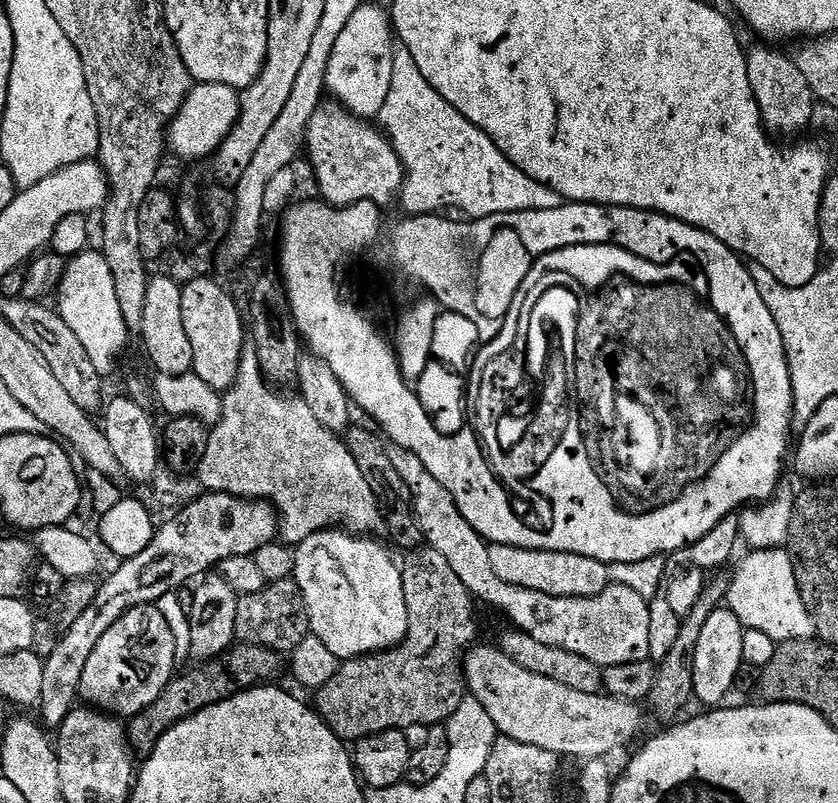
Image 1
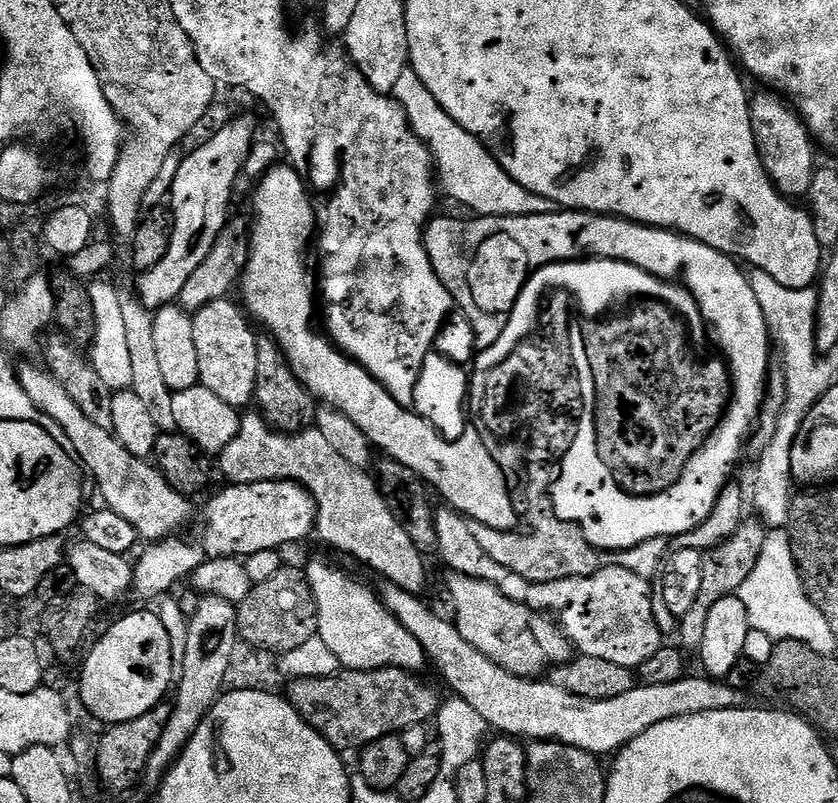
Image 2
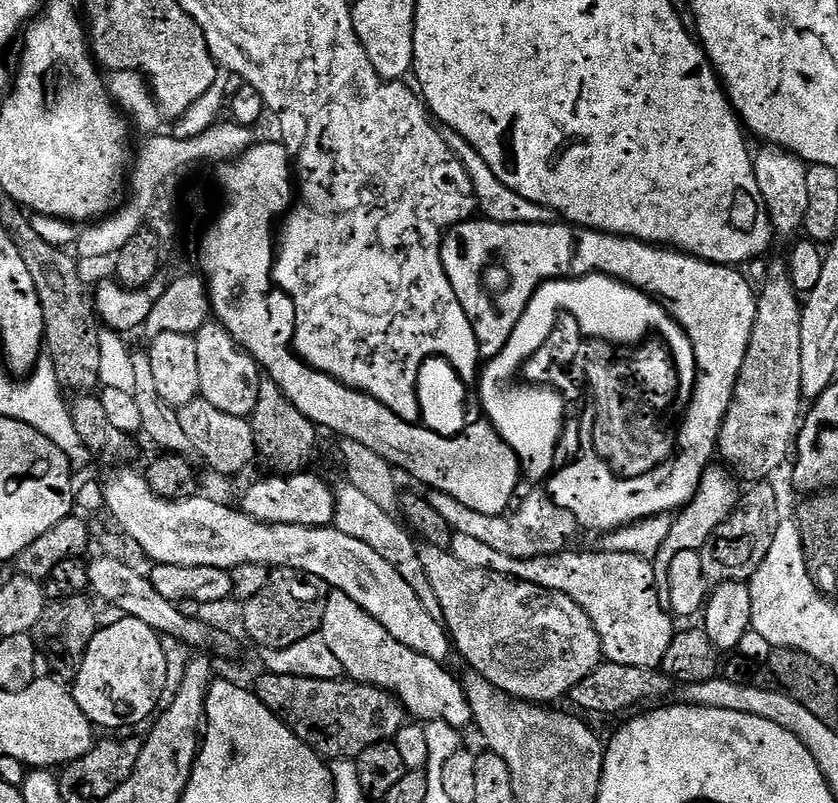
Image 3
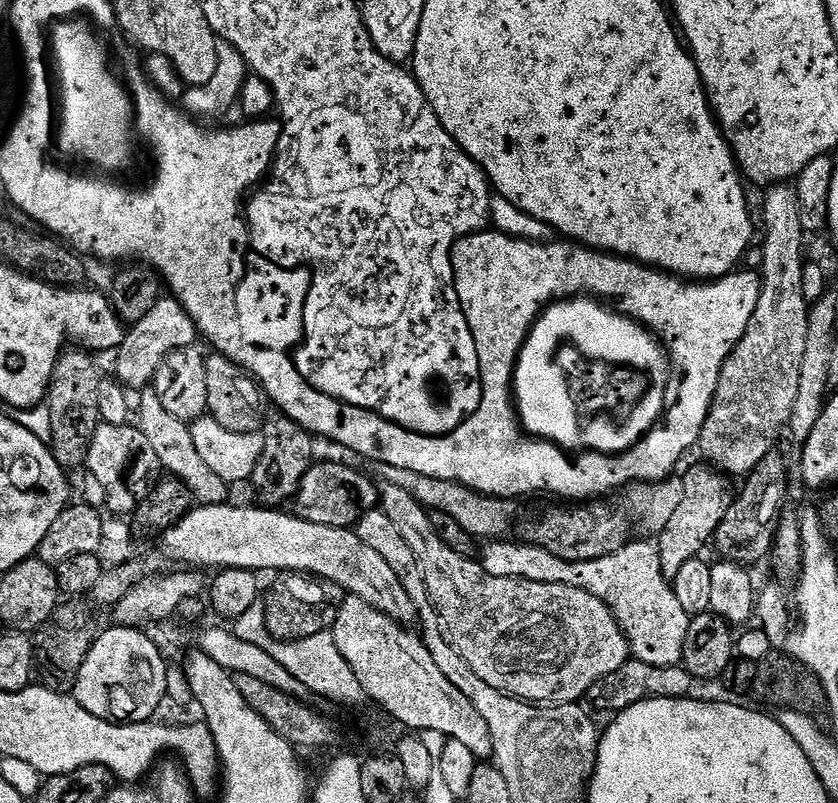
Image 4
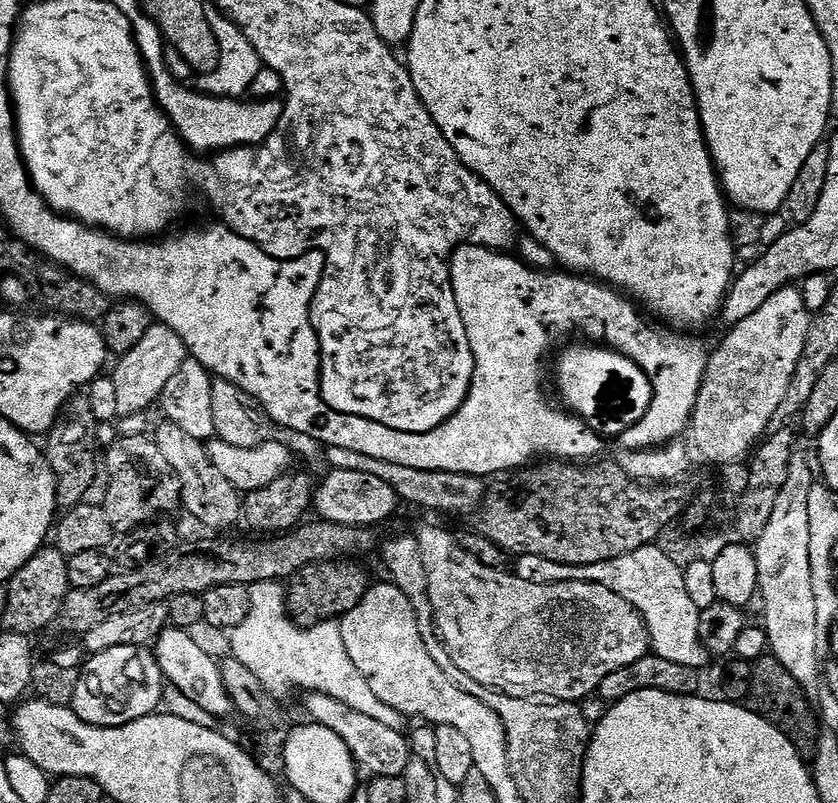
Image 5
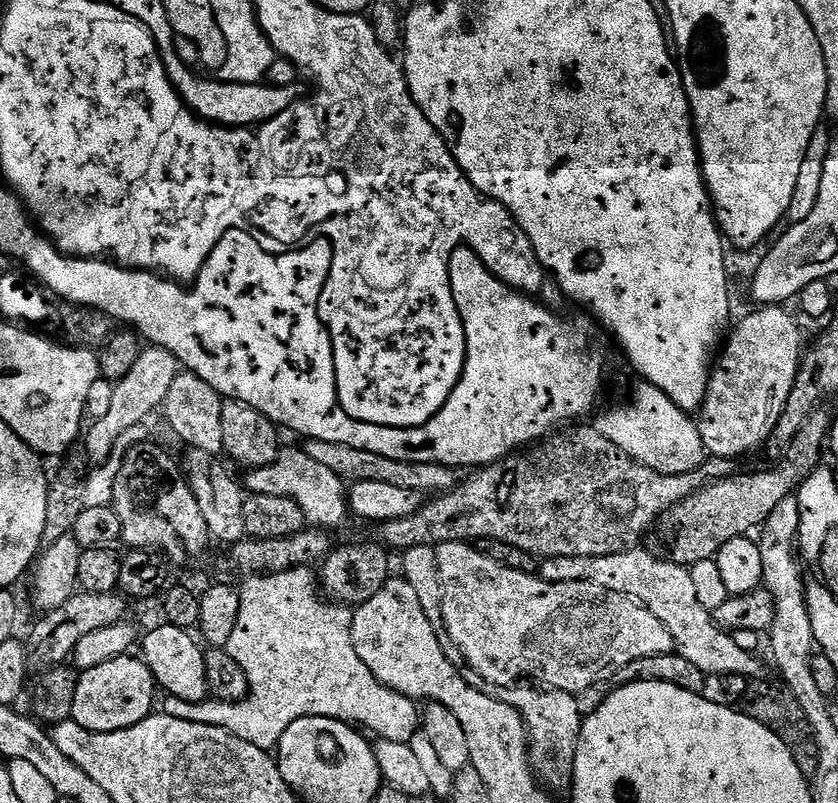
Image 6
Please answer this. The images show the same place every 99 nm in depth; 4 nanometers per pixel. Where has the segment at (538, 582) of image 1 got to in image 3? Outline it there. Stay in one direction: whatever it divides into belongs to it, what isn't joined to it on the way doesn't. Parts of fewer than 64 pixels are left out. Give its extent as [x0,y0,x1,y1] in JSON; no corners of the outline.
[426,491,578,560]

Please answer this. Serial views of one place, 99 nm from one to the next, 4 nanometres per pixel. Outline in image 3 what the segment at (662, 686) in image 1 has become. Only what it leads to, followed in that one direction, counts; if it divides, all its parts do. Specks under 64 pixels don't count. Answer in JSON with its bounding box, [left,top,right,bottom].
[700,482,782,585]

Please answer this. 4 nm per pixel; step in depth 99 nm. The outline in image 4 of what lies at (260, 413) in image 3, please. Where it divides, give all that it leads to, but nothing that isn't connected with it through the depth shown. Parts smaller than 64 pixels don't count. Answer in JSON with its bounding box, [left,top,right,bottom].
[251,410,312,506]

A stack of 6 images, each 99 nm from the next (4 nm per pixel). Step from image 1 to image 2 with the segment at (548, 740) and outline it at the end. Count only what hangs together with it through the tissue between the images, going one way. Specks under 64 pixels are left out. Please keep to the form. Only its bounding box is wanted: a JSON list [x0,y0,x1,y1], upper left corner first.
[378,583,746,758]

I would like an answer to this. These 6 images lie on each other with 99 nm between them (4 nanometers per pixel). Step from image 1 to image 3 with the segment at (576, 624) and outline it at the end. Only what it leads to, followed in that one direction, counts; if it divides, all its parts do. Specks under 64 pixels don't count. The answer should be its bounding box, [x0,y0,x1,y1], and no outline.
[450,532,674,669]

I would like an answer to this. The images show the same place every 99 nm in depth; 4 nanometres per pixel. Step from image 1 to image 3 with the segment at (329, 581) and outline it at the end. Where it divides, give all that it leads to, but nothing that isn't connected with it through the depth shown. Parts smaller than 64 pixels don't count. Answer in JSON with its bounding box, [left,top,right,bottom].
[319,591,472,730]

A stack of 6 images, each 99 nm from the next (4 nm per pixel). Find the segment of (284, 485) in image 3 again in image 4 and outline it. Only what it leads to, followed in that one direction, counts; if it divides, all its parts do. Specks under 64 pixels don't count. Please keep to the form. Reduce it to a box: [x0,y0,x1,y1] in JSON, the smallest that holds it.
[294,462,380,528]

